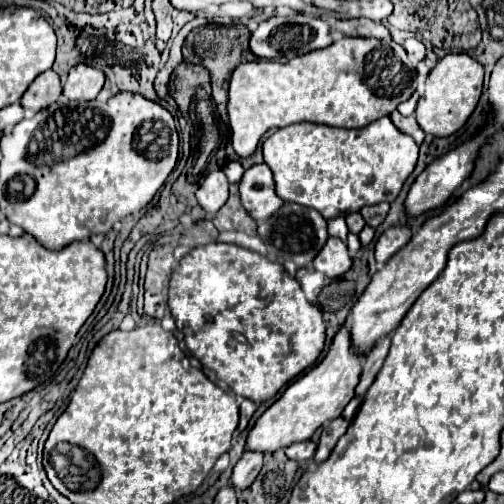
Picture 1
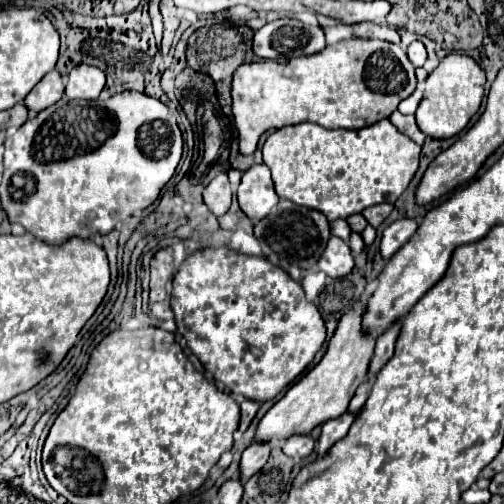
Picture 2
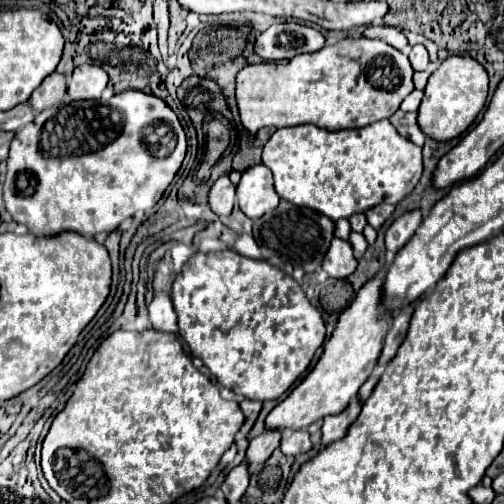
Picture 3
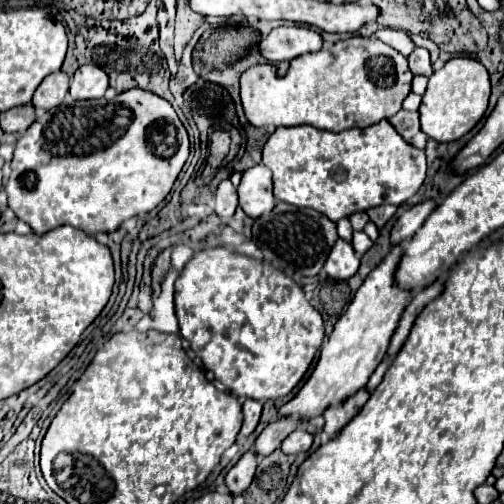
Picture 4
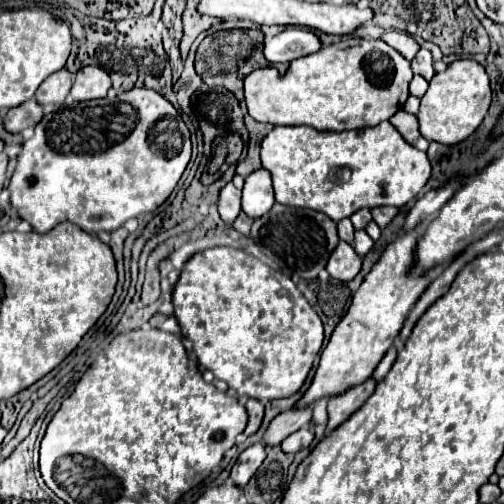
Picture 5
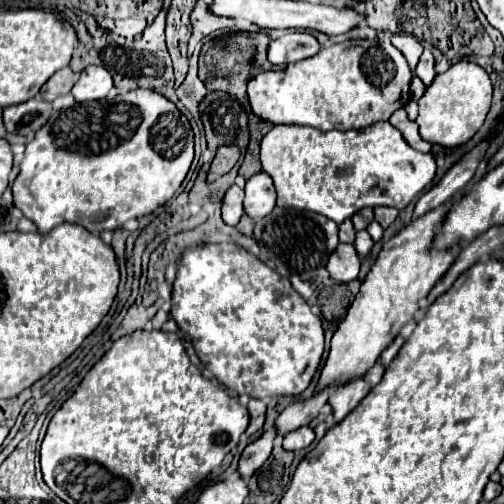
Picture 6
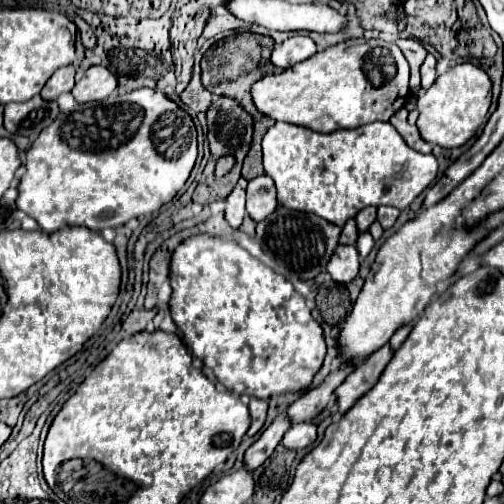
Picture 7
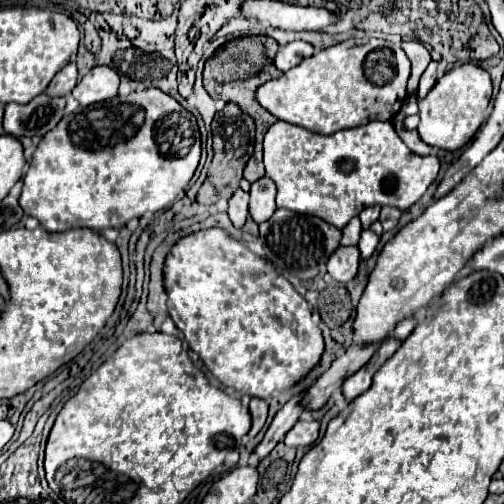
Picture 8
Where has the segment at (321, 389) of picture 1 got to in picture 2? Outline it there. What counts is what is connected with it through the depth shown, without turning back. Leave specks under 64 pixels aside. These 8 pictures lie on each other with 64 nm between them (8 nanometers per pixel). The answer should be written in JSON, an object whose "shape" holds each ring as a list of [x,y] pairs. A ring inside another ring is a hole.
{"shape":[[[366,296],[362,298],[362,302],[356,306],[354,312],[348,312],[342,316],[334,336],[330,338],[328,342],[328,350],[324,354],[324,358],[318,362],[318,366],[314,366],[306,376],[302,376],[266,414],[264,418],[258,422],[258,428],[256,428],[256,436],[254,436],[254,442],[260,442],[260,444],[268,444],[268,442],[274,442],[274,440],[286,440],[290,436],[302,436],[302,434],[310,434],[318,424],[324,424],[332,418],[338,418],[340,414],[346,412],[356,388],[366,380],[366,372],[368,372],[368,362],[374,354],[374,338],[366,336],[362,332],[362,326],[360,326],[360,312],[364,312],[364,300]]]}

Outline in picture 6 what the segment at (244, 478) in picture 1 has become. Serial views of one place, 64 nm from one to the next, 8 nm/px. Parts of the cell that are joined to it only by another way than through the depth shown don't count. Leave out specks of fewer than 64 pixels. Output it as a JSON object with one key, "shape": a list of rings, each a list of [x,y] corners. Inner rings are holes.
{"shape":[[[328,388],[322,390],[322,392],[318,392],[318,394],[314,394],[310,400],[290,404],[284,412],[280,412],[280,416],[274,422],[274,428],[278,432],[278,438],[286,436],[288,432],[292,432],[296,428],[308,426],[318,416],[318,410],[326,402],[328,402]]]}

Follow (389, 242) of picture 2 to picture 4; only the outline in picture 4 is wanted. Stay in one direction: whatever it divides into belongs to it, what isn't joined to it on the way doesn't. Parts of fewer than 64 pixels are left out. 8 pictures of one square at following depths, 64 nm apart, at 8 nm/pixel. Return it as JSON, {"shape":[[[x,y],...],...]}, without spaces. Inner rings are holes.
{"shape":[[[432,200],[420,202],[416,206],[404,210],[402,216],[394,222],[394,226],[390,230],[390,244],[398,246],[398,244],[410,240],[416,234],[416,230],[426,222],[426,218],[430,216],[432,210],[434,210],[434,202]]]}

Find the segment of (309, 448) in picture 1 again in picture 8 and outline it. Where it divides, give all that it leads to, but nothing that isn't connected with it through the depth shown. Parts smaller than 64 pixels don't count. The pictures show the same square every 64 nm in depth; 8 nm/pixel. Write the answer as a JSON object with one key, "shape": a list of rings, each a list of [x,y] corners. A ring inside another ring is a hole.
{"shape":[[[298,420],[292,430],[286,434],[284,444],[288,446],[312,446],[318,440],[318,428],[320,424],[316,420]]]}

